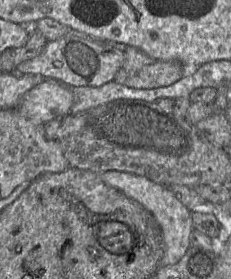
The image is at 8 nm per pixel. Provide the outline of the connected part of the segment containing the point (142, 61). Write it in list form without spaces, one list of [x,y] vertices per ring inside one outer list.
[[[133,46],[125,47],[124,57],[124,63],[114,81],[130,88],[153,89],[169,86],[187,72],[184,65],[177,60],[156,60]]]

